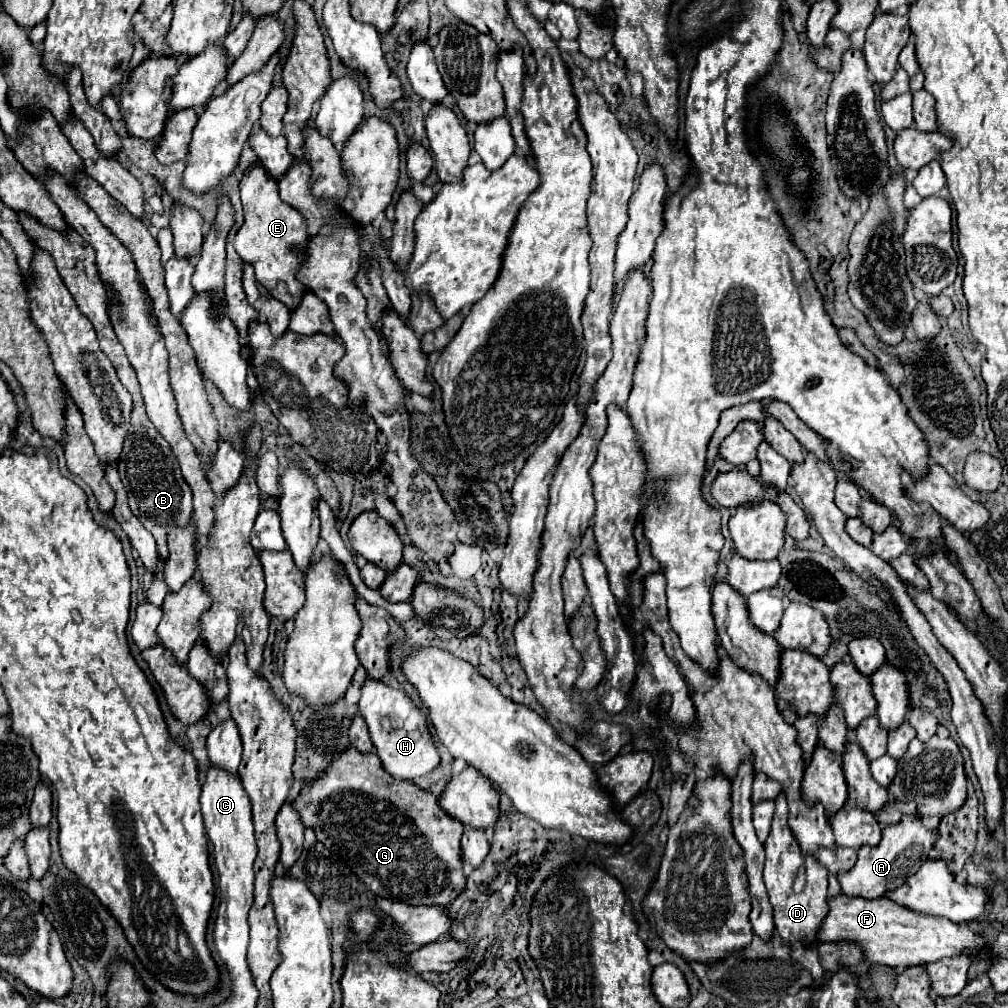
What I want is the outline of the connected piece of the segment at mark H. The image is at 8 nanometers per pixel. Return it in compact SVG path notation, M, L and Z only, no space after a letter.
M367 679L361 689L359 713L369 725L369 735L373 739L373 745L389 775L397 779L415 779L431 773L439 765L441 757L433 743L433 735L423 707L415 705L401 689L385 681Z

